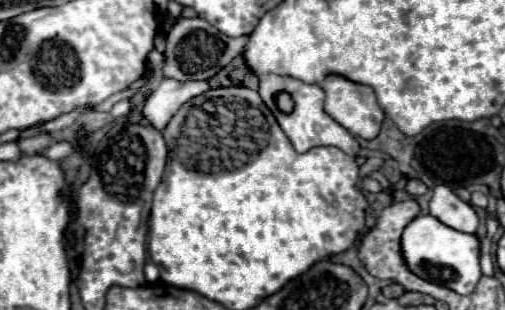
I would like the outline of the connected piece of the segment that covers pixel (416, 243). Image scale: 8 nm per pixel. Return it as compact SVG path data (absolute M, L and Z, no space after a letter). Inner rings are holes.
M420 214L414 218L402 234L402 252L408 268L420 278L446 286L458 294L472 294L478 280L482 278L480 270L480 240L476 234L458 232L434 216Z

